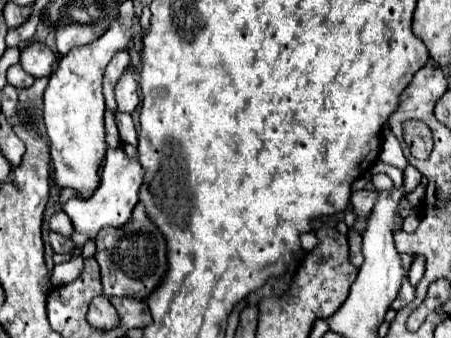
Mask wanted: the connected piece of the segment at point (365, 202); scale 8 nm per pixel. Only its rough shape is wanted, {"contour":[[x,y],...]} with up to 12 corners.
{"contour":[[355,190],[351,208],[357,222],[365,222],[377,192]]}

